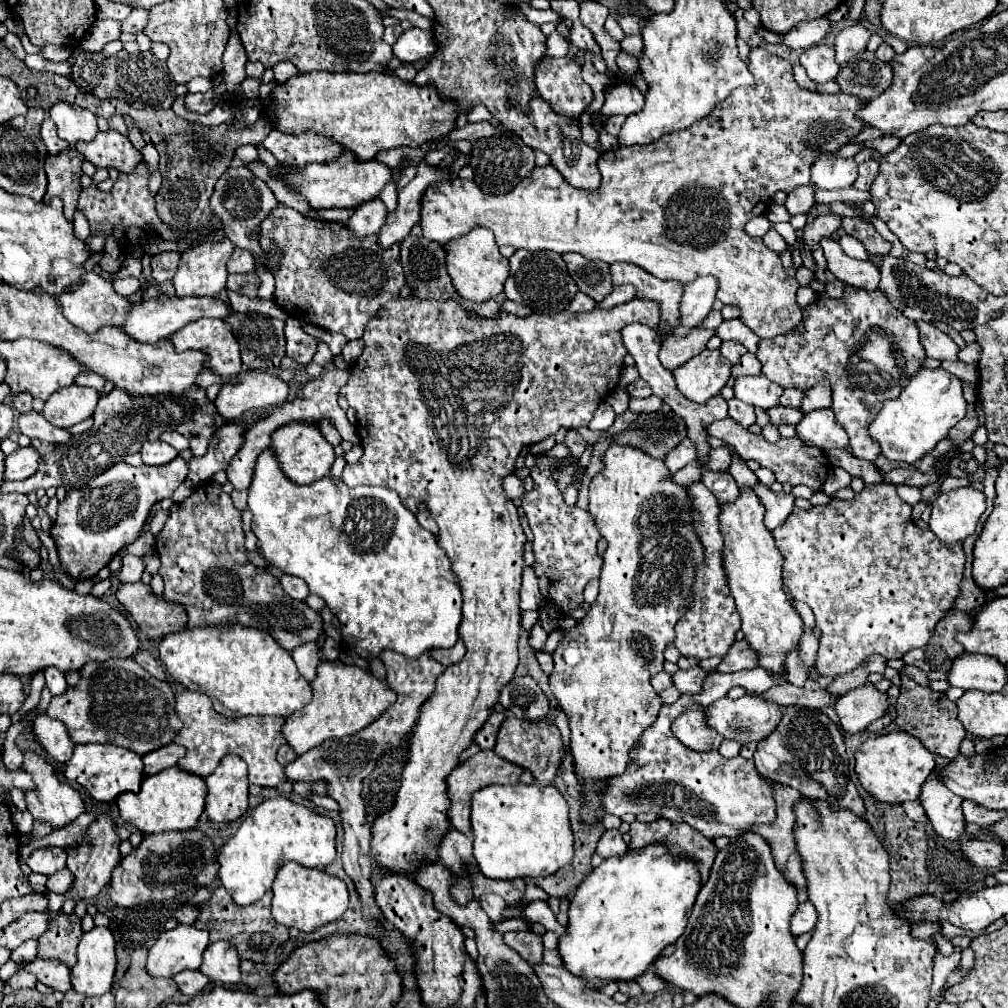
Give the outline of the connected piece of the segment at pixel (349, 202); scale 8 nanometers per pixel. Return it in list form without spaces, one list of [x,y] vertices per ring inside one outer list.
[[[342,151],[342,155],[338,155],[334,161],[328,161],[328,163],[306,163],[304,167],[290,167],[290,169],[276,167],[276,171],[270,169],[270,175],[280,177],[288,187],[304,195],[312,209],[322,209],[322,207],[354,209],[360,203],[378,197],[384,183],[392,181],[392,173],[382,163],[374,159],[360,163],[354,159],[350,151]]]

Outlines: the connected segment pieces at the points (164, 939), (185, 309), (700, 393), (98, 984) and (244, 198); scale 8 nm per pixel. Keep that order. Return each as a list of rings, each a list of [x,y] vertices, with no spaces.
[[[194,925],[164,931],[148,951],[146,971],[152,977],[174,977],[184,969],[198,969],[208,945],[208,933]]]
[[[158,295],[156,299],[148,299],[148,301],[140,301],[130,305],[124,325],[120,327],[128,337],[142,341],[142,343],[154,343],[158,339],[168,339],[172,333],[176,333],[178,329],[182,329],[186,323],[196,321],[200,317],[220,317],[224,319],[230,313],[230,307],[216,297],[166,297],[166,295]]]
[[[704,349],[688,363],[674,369],[674,379],[690,401],[704,405],[708,399],[718,395],[730,377],[732,363],[720,355],[720,351]]]
[[[94,927],[84,933],[78,945],[78,963],[72,967],[72,989],[86,995],[104,995],[112,987],[116,969],[114,937],[108,927]]]
[[[230,167],[226,169],[226,173],[216,181],[216,187],[214,187],[214,195],[210,199],[210,207],[212,211],[222,219],[222,229],[226,233],[226,237],[240,249],[246,249],[246,251],[252,251],[254,259],[266,259],[262,263],[268,265],[270,271],[276,271],[278,265],[282,263],[283,254],[281,251],[274,253],[264,253],[262,247],[258,245],[258,237],[256,237],[256,231],[260,229],[260,223],[278,207],[278,199],[274,197],[274,193],[270,191],[270,187],[258,179],[248,167]]]

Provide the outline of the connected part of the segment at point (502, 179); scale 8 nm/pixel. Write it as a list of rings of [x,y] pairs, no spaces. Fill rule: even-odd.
[[[500,133],[494,137],[476,139],[468,165],[474,169],[474,181],[482,187],[482,191],[506,193],[534,169],[534,149],[524,145],[524,141],[516,133]]]

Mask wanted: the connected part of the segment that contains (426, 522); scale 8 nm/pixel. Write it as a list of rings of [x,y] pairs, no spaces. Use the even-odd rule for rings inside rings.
[[[420,507],[420,513],[418,513],[416,517],[418,517],[418,523],[420,523],[424,529],[428,529],[428,531],[434,533],[434,535],[438,535],[438,525],[436,525],[436,521],[430,517],[430,513],[426,511],[426,507]]]

